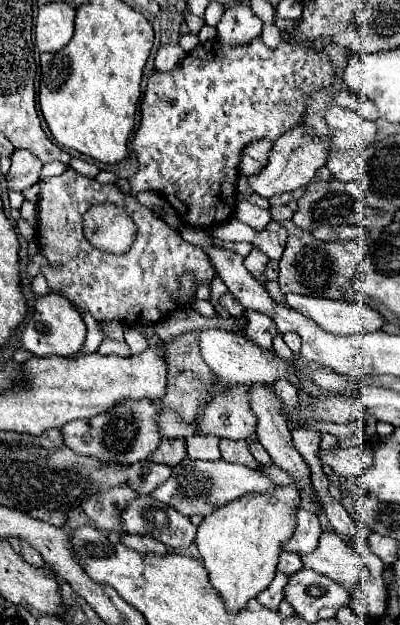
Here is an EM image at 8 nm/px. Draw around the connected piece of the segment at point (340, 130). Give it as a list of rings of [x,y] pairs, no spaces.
[[[337,106],[327,108],[325,122],[329,126],[329,138],[331,146],[337,152],[347,152],[355,146],[369,146],[375,140],[377,128],[375,122],[365,120],[357,112],[343,110]]]

